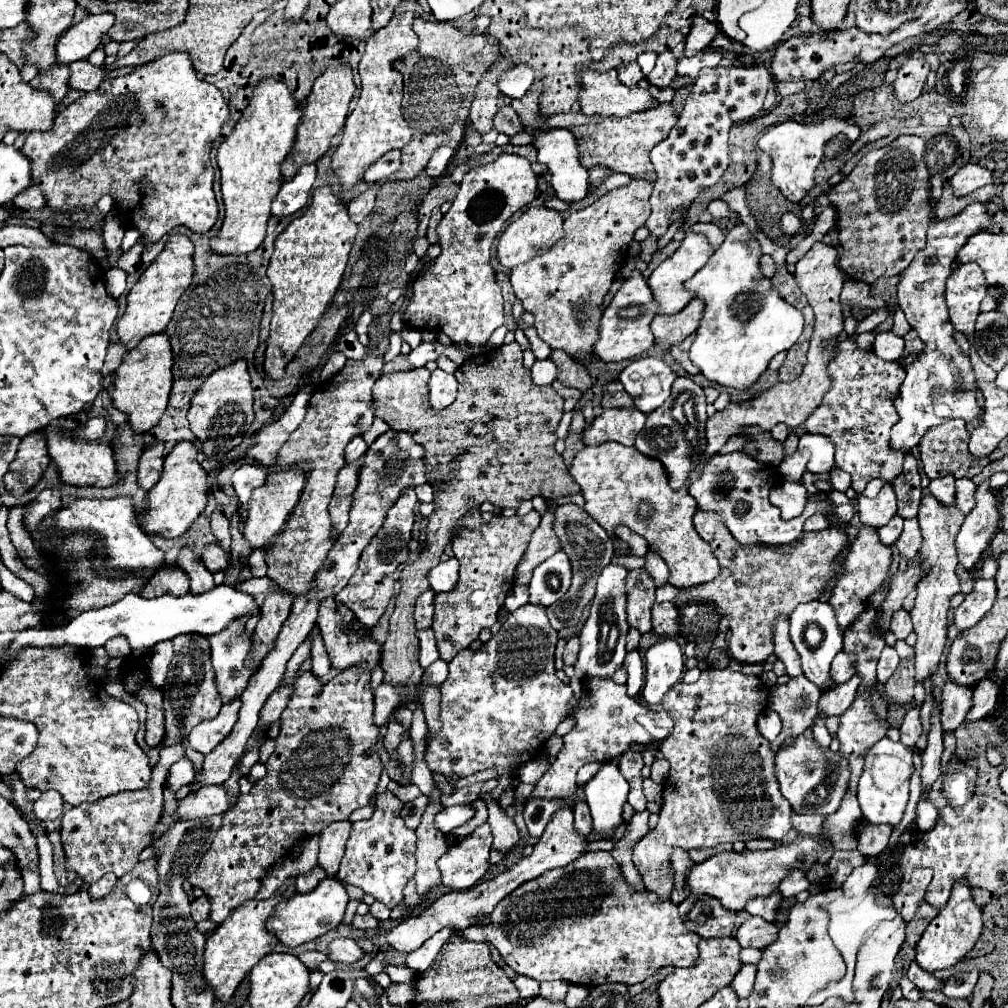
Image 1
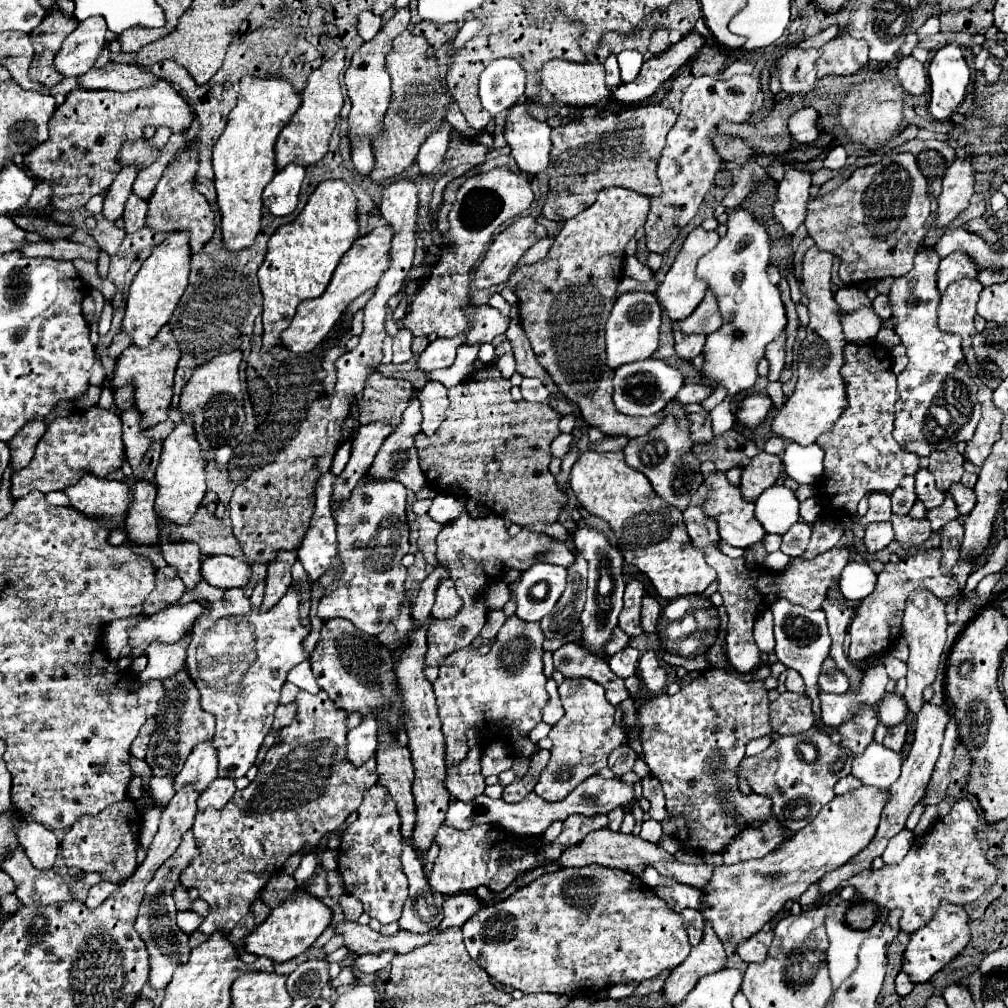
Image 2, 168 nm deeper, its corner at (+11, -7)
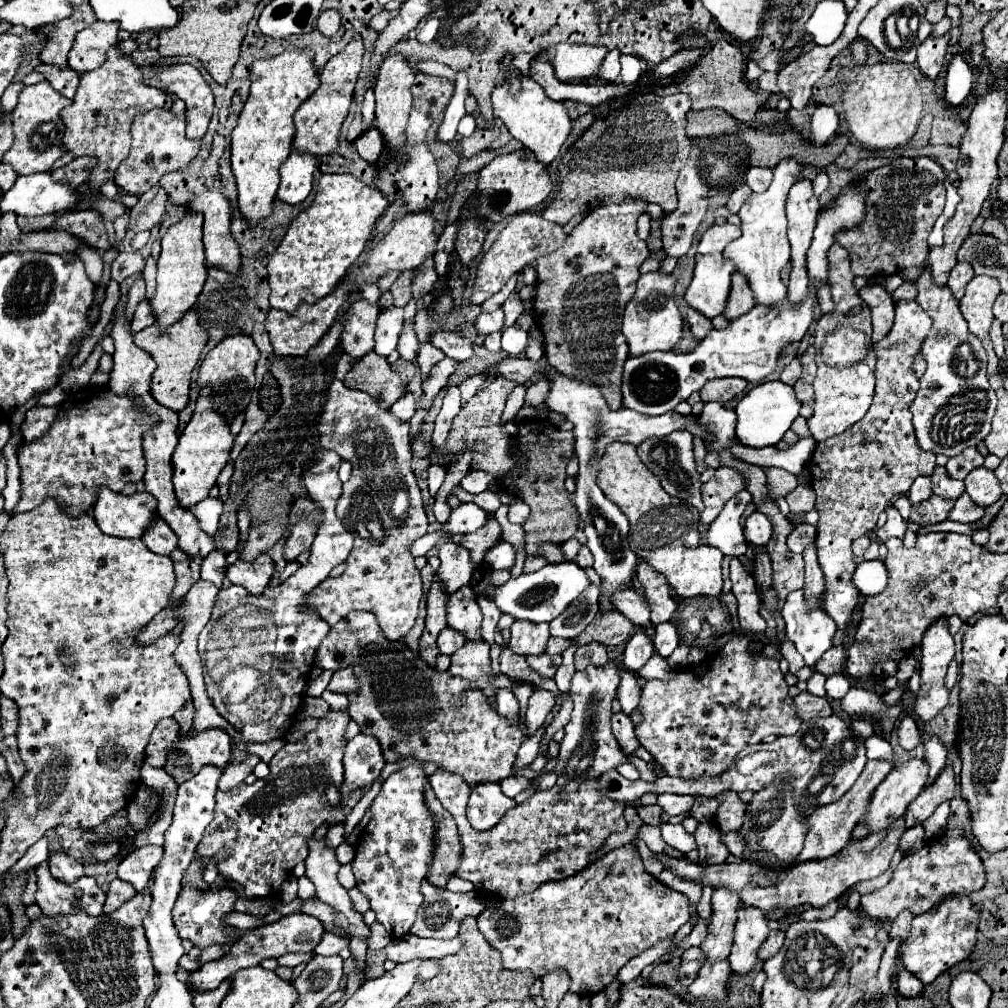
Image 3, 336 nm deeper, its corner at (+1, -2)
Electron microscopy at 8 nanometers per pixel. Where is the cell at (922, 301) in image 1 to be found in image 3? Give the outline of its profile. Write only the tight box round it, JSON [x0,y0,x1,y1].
[911,269,997,457]

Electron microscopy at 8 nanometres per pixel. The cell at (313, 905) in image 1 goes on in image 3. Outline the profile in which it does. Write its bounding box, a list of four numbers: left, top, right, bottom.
[187,913,325,991]

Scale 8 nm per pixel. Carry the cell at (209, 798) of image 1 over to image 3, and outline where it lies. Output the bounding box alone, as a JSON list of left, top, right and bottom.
[219,755,259,791]

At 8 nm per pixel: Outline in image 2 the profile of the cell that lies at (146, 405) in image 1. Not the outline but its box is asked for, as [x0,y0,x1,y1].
[111,326,181,428]

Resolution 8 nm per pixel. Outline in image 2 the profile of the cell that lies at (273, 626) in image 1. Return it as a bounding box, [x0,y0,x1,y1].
[261,550,297,610]

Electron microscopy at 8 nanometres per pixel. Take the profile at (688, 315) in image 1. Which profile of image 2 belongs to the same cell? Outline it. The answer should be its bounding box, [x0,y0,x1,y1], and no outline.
[675,292,723,334]

